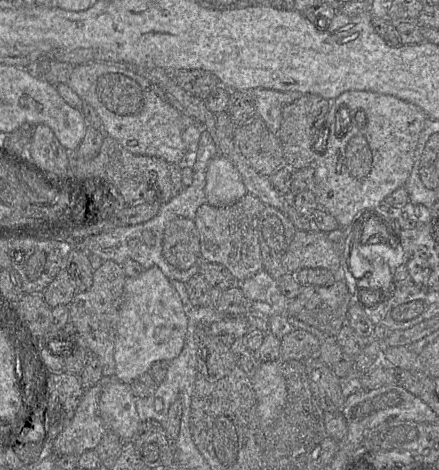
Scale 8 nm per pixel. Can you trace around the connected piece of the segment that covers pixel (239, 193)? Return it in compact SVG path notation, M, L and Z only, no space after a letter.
M217 155L210 160L206 170L206 203L226 207L239 201L246 193L240 174L228 159Z

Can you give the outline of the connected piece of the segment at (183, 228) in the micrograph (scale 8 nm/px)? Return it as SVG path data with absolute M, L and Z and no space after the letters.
M178 217L167 225L162 253L165 260L179 270L187 270L199 260L199 233L193 220Z

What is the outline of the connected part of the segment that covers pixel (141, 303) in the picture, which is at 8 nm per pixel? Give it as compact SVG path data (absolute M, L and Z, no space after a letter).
M158 266L145 269L138 277L127 277L124 283L115 332L114 377L123 383L131 384L134 379L147 373L155 362L171 361L176 358L184 346L187 326L187 312L179 294Z

